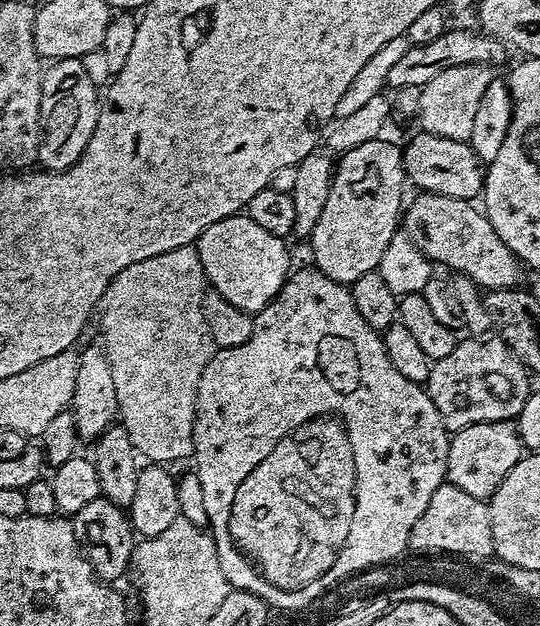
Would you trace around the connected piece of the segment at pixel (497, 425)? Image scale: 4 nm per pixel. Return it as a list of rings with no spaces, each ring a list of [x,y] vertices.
[[[516,421],[471,424],[471,428],[463,428],[450,437],[445,476],[448,485],[463,488],[467,496],[487,500],[495,488],[503,484],[507,472],[519,464],[522,456],[523,447]]]

